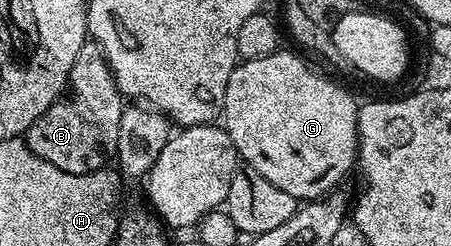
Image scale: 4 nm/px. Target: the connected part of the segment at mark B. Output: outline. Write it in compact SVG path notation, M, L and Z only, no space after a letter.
M85 42L78 57L74 57L74 69L70 69L64 94L26 132L28 148L42 157L42 161L58 165L62 173L85 175L101 170L107 164L104 162L116 154L118 129L125 106L125 100L99 45Z

